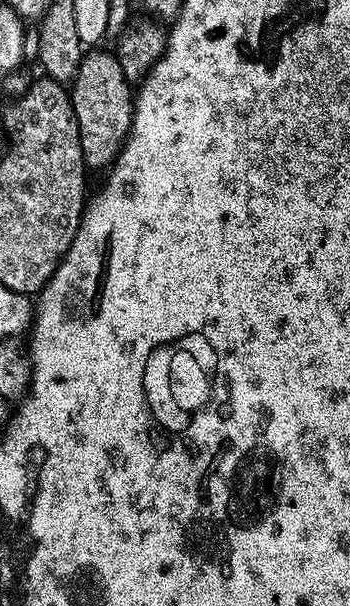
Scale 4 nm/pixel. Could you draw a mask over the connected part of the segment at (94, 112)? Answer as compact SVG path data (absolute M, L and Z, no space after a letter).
M87 53L70 84L69 94L78 120L85 167L89 171L111 167L132 128L135 106L132 85L126 80L115 53Z

